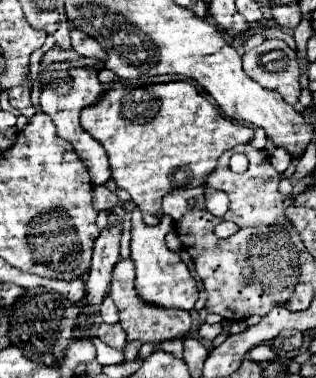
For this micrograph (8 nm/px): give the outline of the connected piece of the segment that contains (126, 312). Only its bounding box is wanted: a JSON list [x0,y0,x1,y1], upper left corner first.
[108,259,190,343]

